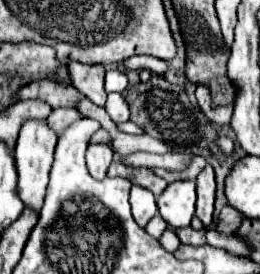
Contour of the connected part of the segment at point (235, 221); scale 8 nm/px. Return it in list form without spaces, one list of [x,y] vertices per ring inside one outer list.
[[[225,206],[225,208],[221,210],[219,218],[217,218],[217,230],[223,232],[223,234],[231,234],[231,232],[235,232],[235,230],[239,228],[241,218],[243,218],[243,216],[241,216],[235,208]]]

